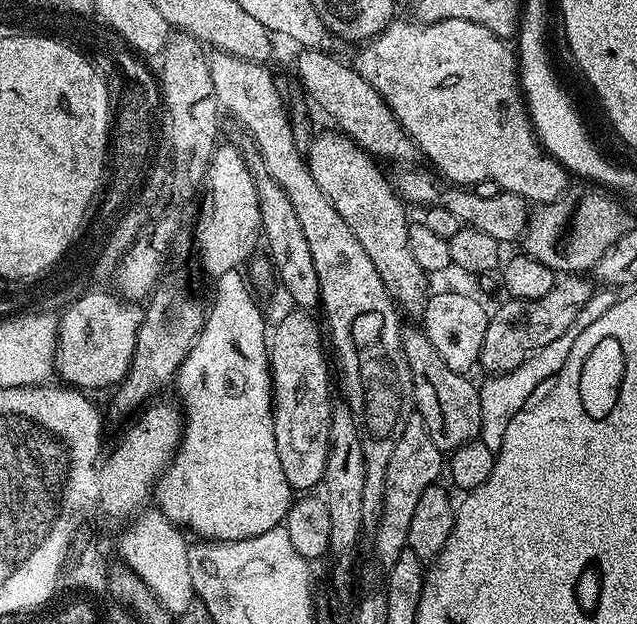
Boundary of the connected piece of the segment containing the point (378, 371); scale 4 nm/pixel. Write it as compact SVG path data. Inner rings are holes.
M213 52L208 55L211 68L211 84L213 94L222 107L225 106L241 121L241 126L253 137L257 150L261 153L261 162L265 165L264 173L287 192L287 200L291 200L291 208L295 208L295 216L299 216L299 224L303 228L303 236L307 236L307 248L311 248L311 261L315 264L315 276L319 276L319 292L321 293L320 309L325 309L327 338L333 341L331 354L337 357L335 370L341 373L341 390L345 393L344 405L349 407L353 419L357 421L357 431L361 434L363 448L363 508L362 523L366 527L376 527L381 519L383 496L385 495L385 477L387 464L391 464L391 452L395 452L395 444L407 424L410 414L414 413L413 405L413 377L411 368L407 368L407 360L403 356L401 347L402 323L397 323L398 307L393 297L387 292L383 280L379 280L379 272L375 272L375 264L371 264L371 256L363 249L363 244L355 240L355 232L347 228L343 216L335 212L335 204L323 196L323 188L315 184L309 171L306 155L298 150L292 126L289 123L287 102L281 99L281 90L273 79L268 65L260 62L248 62L230 54Z

